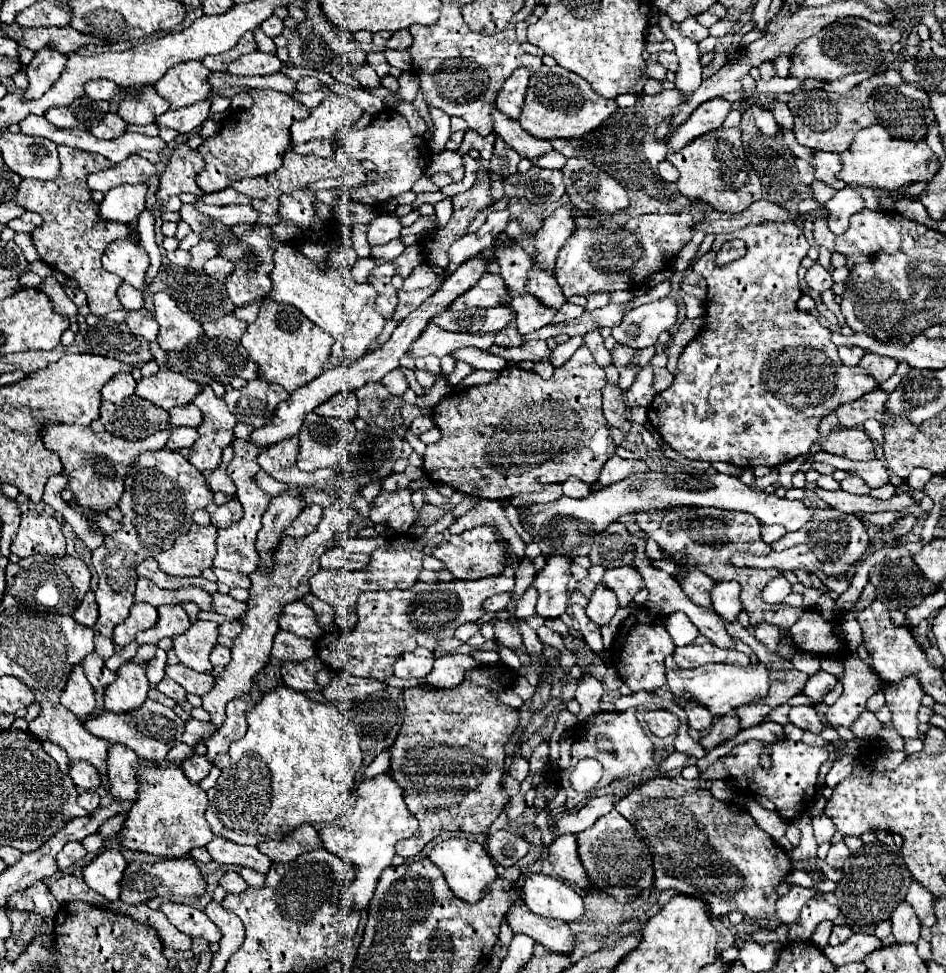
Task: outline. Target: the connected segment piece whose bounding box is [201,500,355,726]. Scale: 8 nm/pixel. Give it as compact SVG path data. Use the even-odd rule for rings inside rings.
M337 500L335 504L323 508L323 518L317 526L315 532L311 532L305 538L293 540L285 538L281 542L281 550L277 552L277 566L273 568L271 576L263 576L253 572L249 578L253 582L251 586L251 598L247 602L247 612L241 618L241 634L233 638L231 646L231 660L223 668L221 674L217 674L217 682L213 684L213 690L209 694L203 694L203 708L211 712L211 722L215 726L221 726L225 722L225 706L229 700L247 694L251 690L251 678L265 666L271 646L273 646L273 636L279 632L277 618L283 610L285 604L301 600L303 594L309 592L309 578L319 572L319 556L329 550L329 542L335 534L345 532L353 524L355 510L349 508L347 500Z

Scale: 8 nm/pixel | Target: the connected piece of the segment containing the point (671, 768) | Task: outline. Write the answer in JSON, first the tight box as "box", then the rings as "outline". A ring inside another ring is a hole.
{"box":[661,752,687,774],"outline":[[[671,752],[663,762],[661,762],[661,774],[669,774],[669,772],[675,772],[675,770],[681,770],[683,766],[685,766],[685,762],[687,762],[687,754],[679,754],[679,752]]]}

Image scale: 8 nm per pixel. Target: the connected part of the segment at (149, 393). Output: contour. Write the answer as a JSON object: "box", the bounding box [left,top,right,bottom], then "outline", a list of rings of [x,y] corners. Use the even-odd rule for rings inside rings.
{"box":[135,370,201,410],"outline":[[[159,370],[151,378],[141,378],[137,382],[135,394],[147,402],[153,402],[157,408],[169,410],[173,406],[189,404],[195,394],[199,394],[201,386],[183,374],[173,370]]]}

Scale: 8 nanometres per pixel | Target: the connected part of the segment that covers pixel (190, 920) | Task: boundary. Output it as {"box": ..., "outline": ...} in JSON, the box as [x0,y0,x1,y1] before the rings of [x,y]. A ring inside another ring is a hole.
{"box":[161,902,221,942],"outline":[[[165,902],[161,904],[161,912],[169,918],[169,922],[179,928],[183,934],[191,938],[205,938],[207,942],[219,942],[221,932],[219,928],[197,908],[177,902]]]}

